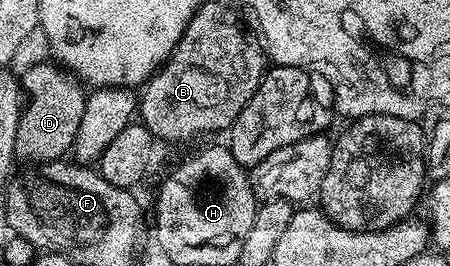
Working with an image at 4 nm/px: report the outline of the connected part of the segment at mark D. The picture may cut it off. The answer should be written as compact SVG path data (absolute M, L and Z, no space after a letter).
M51 60L33 63L21 74L21 85L27 99L17 124L16 159L20 163L27 162L23 164L60 161L66 155L63 153L74 147L81 116L85 116L87 94L84 87L62 65Z

